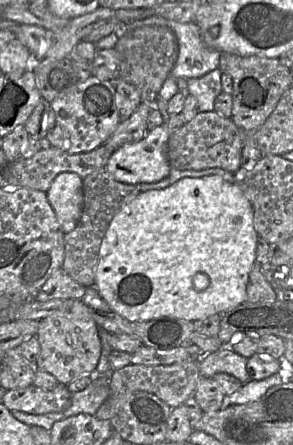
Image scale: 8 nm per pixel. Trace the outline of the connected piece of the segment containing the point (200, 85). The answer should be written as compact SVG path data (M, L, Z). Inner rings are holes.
M218 67L201 77L186 80L188 92L197 99L199 112L214 111L215 98L223 91L221 75Z

